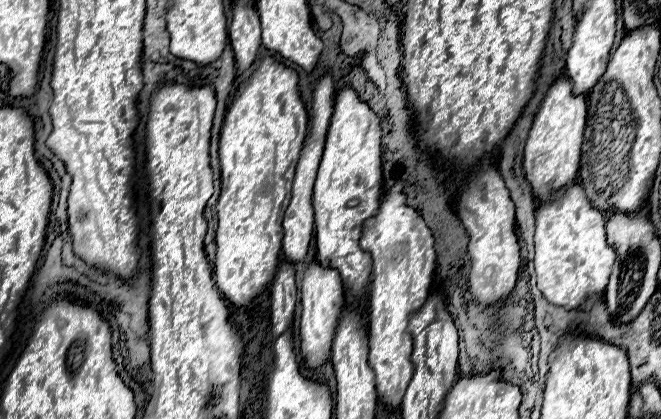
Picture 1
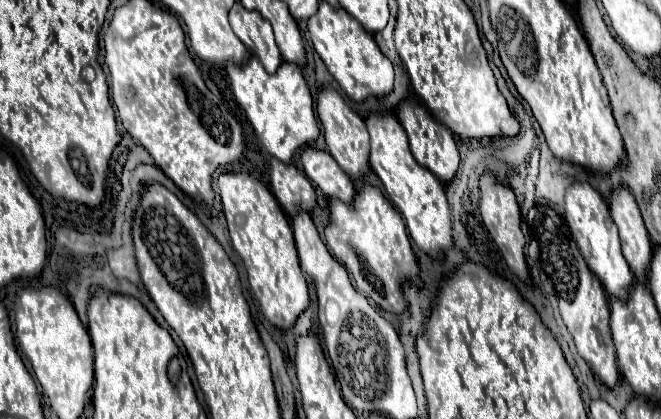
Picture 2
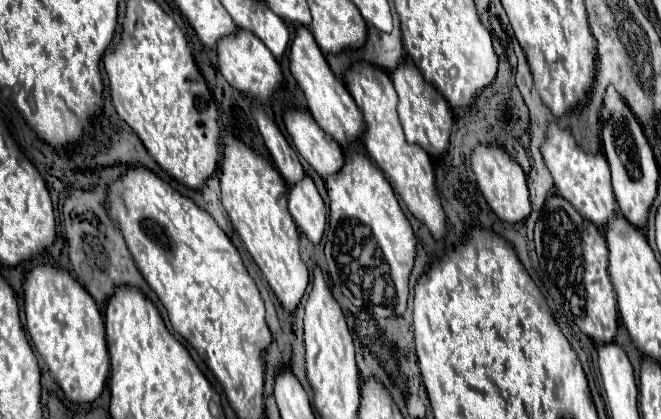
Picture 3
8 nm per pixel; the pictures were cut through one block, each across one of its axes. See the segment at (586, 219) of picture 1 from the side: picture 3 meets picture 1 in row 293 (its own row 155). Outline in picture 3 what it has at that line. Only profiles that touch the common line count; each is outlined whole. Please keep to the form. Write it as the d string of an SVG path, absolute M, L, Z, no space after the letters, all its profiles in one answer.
M550 124L546 138L540 146L540 152L554 178L558 194L566 198L580 212L582 218L590 220L598 228L606 226L606 222L616 214L616 198L610 186L610 172L608 172L608 162L604 160L604 156L588 154L586 150L580 148L580 144L576 142L570 130L562 130L556 124Z

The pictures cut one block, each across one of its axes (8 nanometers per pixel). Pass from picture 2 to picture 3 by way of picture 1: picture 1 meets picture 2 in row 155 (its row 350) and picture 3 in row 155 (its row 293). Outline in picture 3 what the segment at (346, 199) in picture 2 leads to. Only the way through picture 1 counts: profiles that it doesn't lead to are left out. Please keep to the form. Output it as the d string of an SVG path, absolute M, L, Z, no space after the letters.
M288 108L284 112L284 124L300 156L322 178L340 172L344 164L342 148L336 144L336 140L332 140L332 136L318 128L316 120L312 120L312 116L308 116L306 110Z

